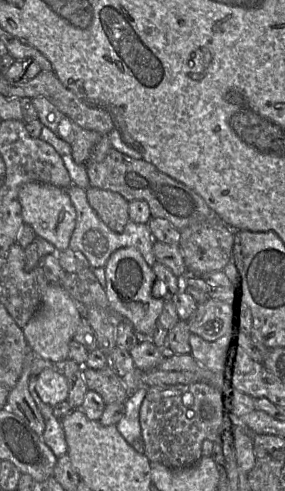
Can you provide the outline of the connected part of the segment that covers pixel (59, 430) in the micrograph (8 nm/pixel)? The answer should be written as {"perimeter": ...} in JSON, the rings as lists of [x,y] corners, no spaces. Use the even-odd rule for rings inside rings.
{"perimeter":[[[31,375],[29,380],[29,392],[44,419],[45,429],[41,438],[43,442],[53,451],[55,456],[59,458],[68,453],[64,430],[61,426],[60,420],[54,416],[52,407],[46,405],[40,399],[35,389],[36,381],[37,375]]]}

